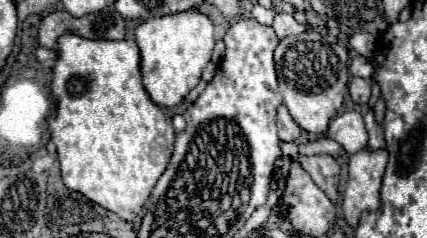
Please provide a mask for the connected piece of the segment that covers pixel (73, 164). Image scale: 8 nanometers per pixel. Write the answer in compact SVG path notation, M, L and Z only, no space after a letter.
M68 32L68 34L62 34L58 38L58 50L56 50L56 54L58 56L54 60L54 68L52 68L54 76L52 76L52 84L50 84L52 96L56 100L56 116L50 120L50 136L52 136L52 142L56 144L56 150L58 150L58 160L60 160L60 168L62 168L62 180L64 180L64 184L70 190L80 192L90 202L100 204L102 208L118 214L124 220L132 220L146 206L146 202L150 198L150 192L152 192L152 186L156 186L156 178L160 178L160 174L164 174L164 170L166 170L166 166L170 162L170 156L172 156L174 138L176 138L170 116L164 112L164 108L160 108L158 104L154 104L150 100L150 96L146 94L146 90L142 86L140 50L138 50L136 42L132 42L132 40L88 40L88 38L82 38L82 36L76 36L76 34Z

